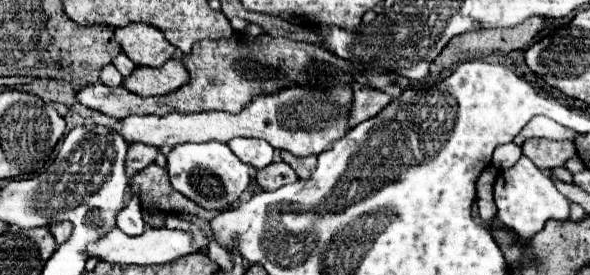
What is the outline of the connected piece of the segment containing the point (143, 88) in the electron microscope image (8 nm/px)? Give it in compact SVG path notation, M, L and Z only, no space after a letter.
M168 59L162 67L136 67L130 77L124 79L124 87L136 95L150 97L150 95L168 95L190 81L190 73L180 59Z

